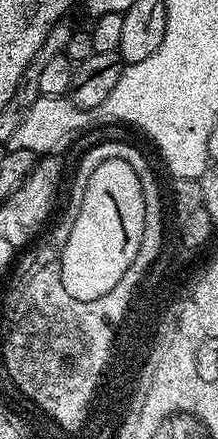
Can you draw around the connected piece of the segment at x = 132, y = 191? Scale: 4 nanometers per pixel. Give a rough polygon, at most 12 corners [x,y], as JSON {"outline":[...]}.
{"outline":[[127,160],[89,171],[60,259],[74,298],[132,266],[142,195]]}

